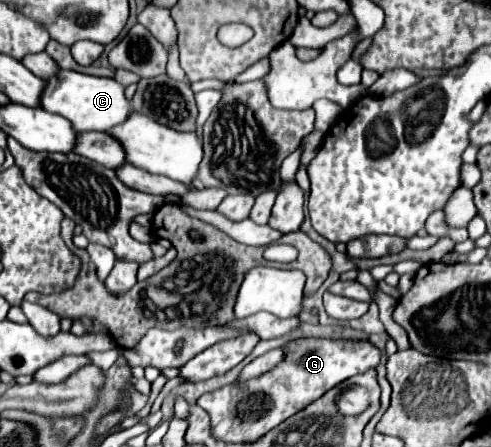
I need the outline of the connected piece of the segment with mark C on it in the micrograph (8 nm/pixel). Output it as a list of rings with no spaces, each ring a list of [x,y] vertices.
[[[59,71],[59,77],[47,81],[47,93],[43,93],[43,109],[69,119],[75,129],[85,131],[109,131],[133,113],[131,99],[125,97],[125,87],[109,77],[93,77],[77,71]]]

